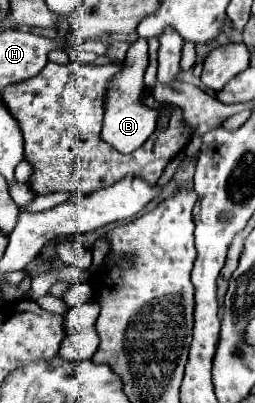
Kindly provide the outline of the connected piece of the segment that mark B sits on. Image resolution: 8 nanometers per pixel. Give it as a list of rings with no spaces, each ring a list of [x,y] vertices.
[[[138,39],[126,53],[122,71],[114,77],[112,87],[106,97],[106,117],[102,127],[102,139],[110,143],[120,153],[132,153],[144,145],[144,141],[156,129],[156,111],[140,103],[140,95],[144,91],[144,71],[148,67],[148,43],[146,39]]]

